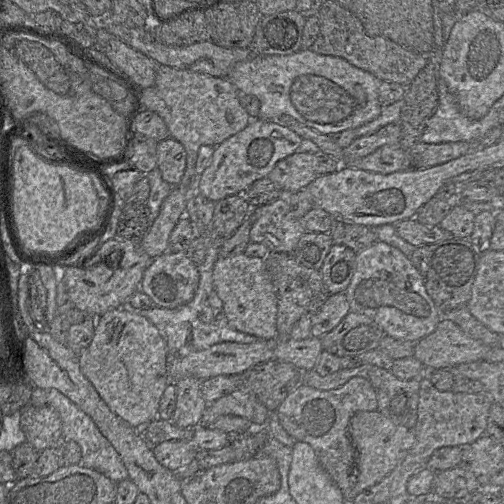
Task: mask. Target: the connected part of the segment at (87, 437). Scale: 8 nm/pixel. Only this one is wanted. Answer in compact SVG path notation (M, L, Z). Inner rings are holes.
M34 387L29 404L35 407L50 406L59 413L62 421L62 439L64 441L74 441L80 446L82 452L81 463L84 466L103 473L116 484L129 478L120 455L101 433L91 417L60 391Z

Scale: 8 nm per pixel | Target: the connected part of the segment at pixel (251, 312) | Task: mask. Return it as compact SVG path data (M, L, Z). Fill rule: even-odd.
M238 254L219 257L213 268L214 291L223 302L223 313L231 328L269 340L278 336L277 297L265 259Z

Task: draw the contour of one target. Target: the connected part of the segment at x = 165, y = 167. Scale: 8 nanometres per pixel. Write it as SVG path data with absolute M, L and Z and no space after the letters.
M169 137L158 142L157 168L172 187L178 186L186 167L186 151L176 139Z

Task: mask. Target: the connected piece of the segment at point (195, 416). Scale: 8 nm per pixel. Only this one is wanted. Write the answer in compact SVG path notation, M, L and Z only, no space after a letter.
M196 377L171 381L175 382L177 389L176 408L171 421L179 428L194 428L204 418L208 403L201 394L202 381Z

